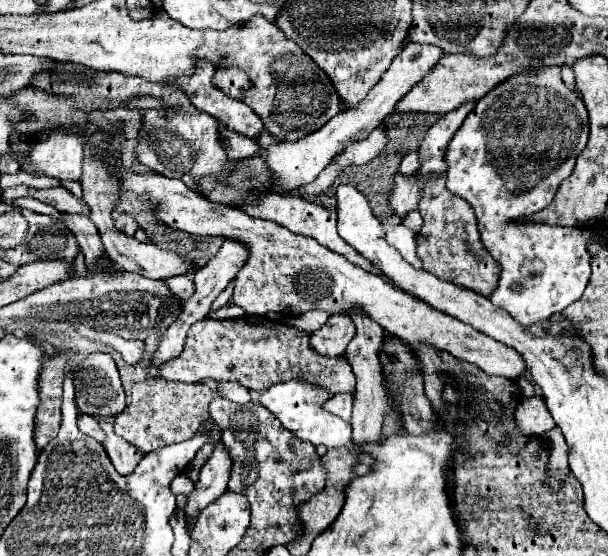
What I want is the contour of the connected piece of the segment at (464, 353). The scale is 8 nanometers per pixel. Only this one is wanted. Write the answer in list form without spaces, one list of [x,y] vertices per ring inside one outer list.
[[[120,163],[116,175],[126,189],[138,195],[150,193],[152,207],[158,209],[162,221],[168,227],[184,229],[196,235],[224,235],[248,245],[250,259],[236,275],[232,295],[232,301],[240,305],[248,315],[264,317],[268,311],[276,311],[282,317],[294,317],[312,309],[322,309],[330,311],[330,315],[336,315],[348,313],[348,307],[360,307],[360,311],[364,311],[370,319],[376,319],[376,323],[380,323],[388,333],[400,337],[410,345],[430,343],[436,349],[448,351],[450,355],[480,367],[488,375],[520,379],[524,373],[528,373],[528,367],[524,367],[524,359],[520,359],[520,353],[512,351],[512,347],[506,347],[504,343],[476,331],[456,317],[436,311],[410,293],[406,295],[404,291],[396,291],[392,285],[388,287],[382,277],[356,267],[346,257],[316,243],[316,239],[312,237],[296,235],[272,221],[254,219],[230,205],[214,203],[202,193],[186,187],[180,179],[168,179],[160,173],[138,175],[132,171],[124,171]]]

